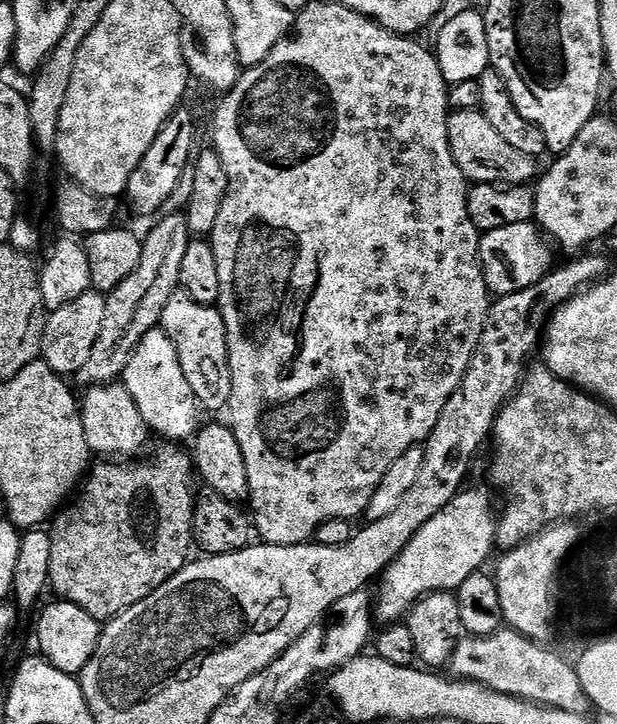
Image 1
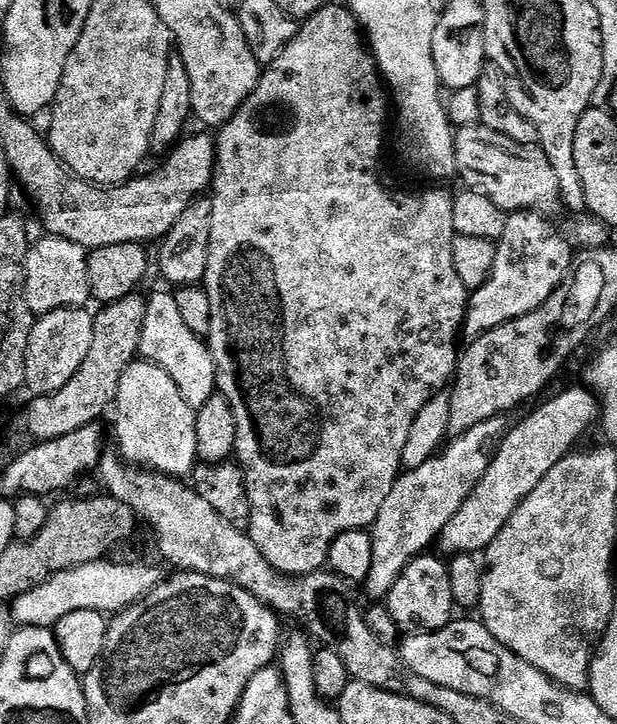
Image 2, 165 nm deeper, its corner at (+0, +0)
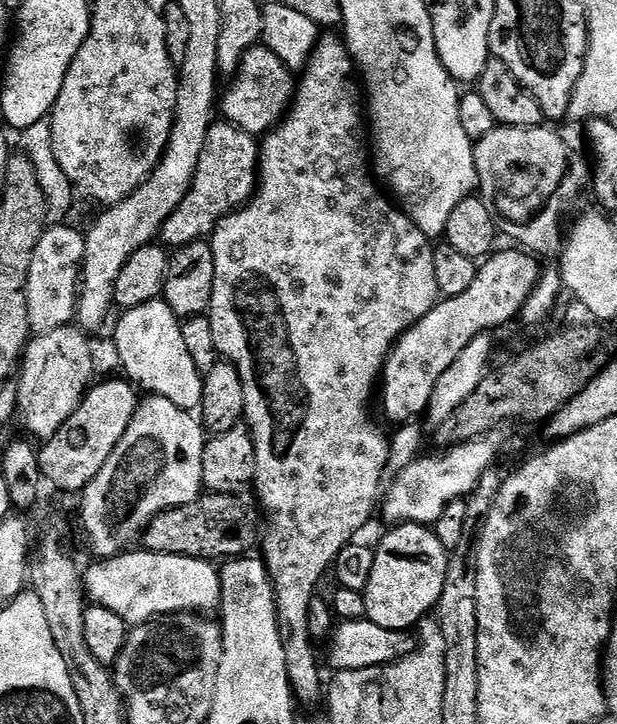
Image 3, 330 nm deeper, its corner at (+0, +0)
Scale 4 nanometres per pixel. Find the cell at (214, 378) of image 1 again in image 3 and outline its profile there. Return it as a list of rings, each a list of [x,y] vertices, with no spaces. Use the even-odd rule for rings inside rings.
[[[162,298],[127,309],[121,316],[124,317],[116,324],[116,356],[124,367],[123,375],[137,389],[145,388],[143,390],[145,393],[161,396],[174,402],[174,406],[181,408],[185,414],[199,409],[202,402],[204,378],[198,366],[194,366],[194,358],[190,358],[190,350],[186,350],[186,342],[182,338],[181,317],[176,316],[174,310],[170,310],[170,306]]]

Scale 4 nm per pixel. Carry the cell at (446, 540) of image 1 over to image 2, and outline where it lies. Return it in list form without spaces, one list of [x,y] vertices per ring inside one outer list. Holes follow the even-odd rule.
[[[579,387],[568,388],[550,397],[525,420],[507,429],[483,478],[454,514],[454,518],[441,530],[438,539],[441,553],[449,552],[448,556],[453,558],[460,553],[480,554],[487,550],[490,542],[498,538],[502,526],[510,522],[510,514],[518,510],[520,503],[536,489],[538,482],[542,482],[542,478],[554,470],[558,461],[579,445],[576,443],[583,438],[584,431],[598,420],[597,397],[587,387]]]

